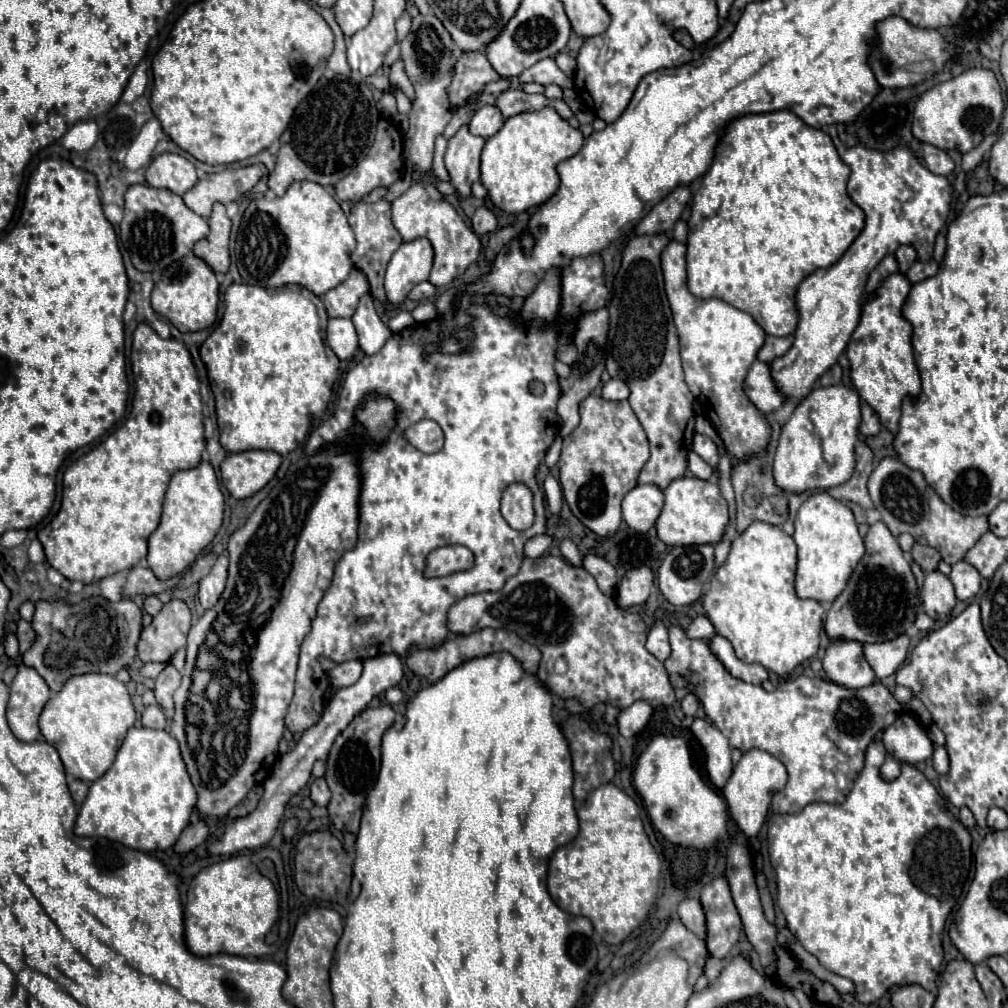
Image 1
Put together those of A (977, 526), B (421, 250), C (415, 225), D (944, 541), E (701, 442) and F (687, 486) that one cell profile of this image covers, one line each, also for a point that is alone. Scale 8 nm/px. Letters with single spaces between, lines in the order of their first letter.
A D
B
C
E
F

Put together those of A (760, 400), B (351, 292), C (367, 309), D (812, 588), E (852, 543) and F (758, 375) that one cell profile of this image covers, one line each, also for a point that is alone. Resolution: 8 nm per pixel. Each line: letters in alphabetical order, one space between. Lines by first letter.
A F
B
C
D E

